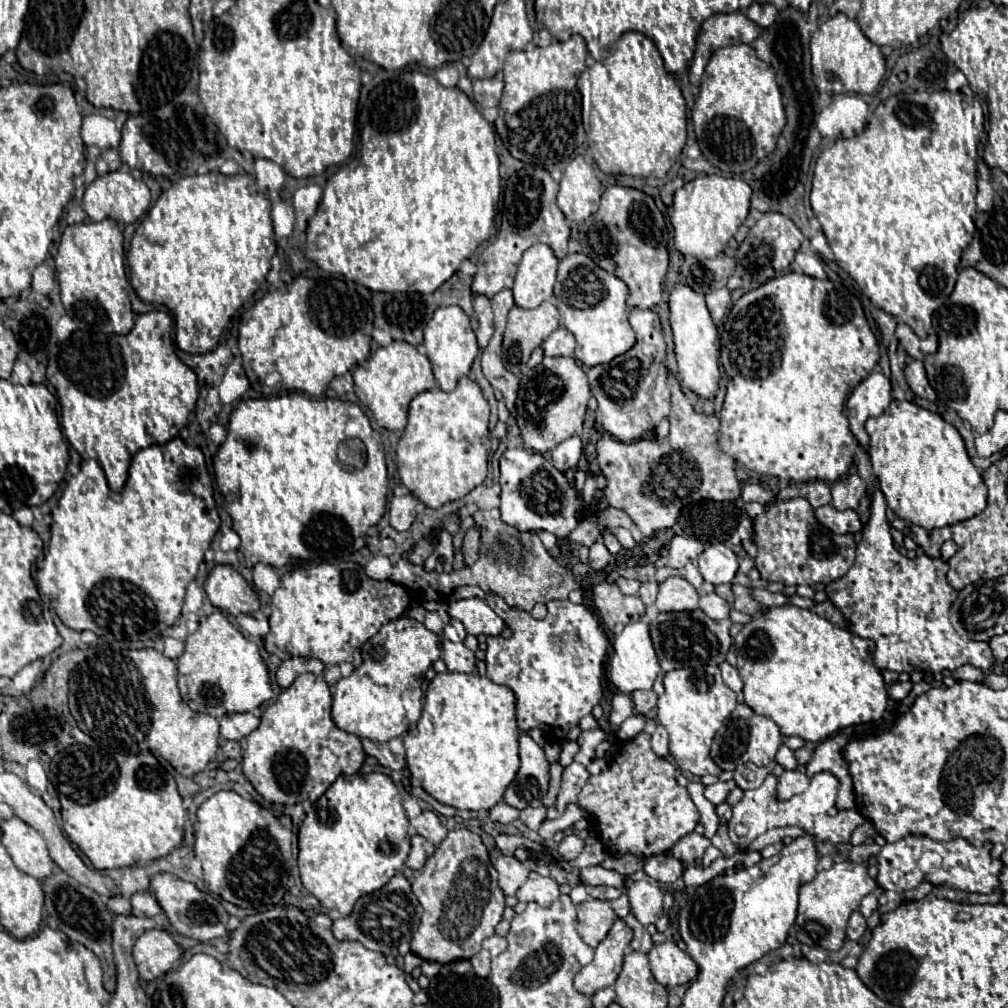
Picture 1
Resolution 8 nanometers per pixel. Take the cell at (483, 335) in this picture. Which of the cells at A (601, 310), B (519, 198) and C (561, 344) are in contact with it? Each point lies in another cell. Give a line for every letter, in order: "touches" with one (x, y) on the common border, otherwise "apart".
A: apart
B: touches (482, 293)
C: apart

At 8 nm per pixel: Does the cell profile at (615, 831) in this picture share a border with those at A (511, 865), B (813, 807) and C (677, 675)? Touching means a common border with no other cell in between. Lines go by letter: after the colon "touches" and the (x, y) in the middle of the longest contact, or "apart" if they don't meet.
A: apart
B: apart
C: touches (673, 763)

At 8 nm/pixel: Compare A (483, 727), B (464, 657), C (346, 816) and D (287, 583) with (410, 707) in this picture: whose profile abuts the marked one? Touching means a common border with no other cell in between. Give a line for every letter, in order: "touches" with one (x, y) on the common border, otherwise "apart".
A: touches (421, 712)
B: touches (441, 647)
C: apart
D: touches (379, 628)

